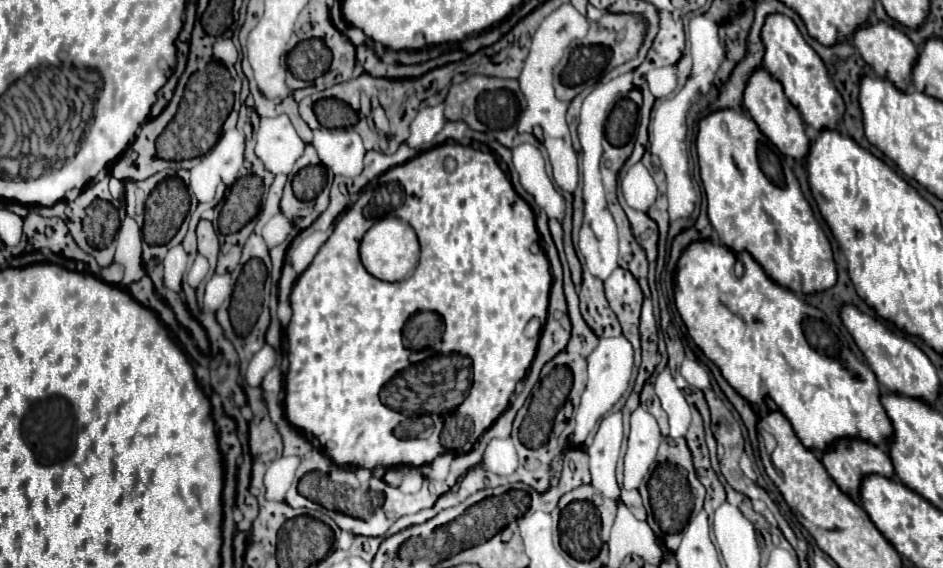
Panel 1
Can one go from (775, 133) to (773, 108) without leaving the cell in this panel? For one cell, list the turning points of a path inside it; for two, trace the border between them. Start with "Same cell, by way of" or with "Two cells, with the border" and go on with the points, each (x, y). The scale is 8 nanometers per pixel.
Same cell, by way of (776, 121)

